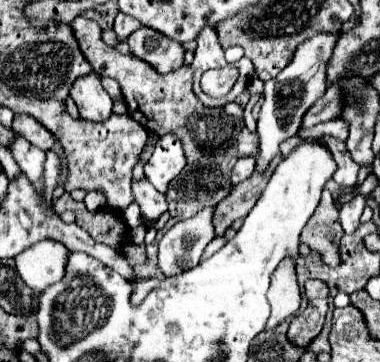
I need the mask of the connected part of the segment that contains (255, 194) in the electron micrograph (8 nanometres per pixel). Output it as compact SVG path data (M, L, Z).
M278 154L278 156L272 160L272 164L268 166L268 170L266 170L264 174L254 172L254 176L250 176L246 182L232 186L230 196L226 196L226 198L216 206L216 212L214 212L214 218L212 218L216 238L220 238L220 236L224 234L224 230L232 226L234 220L244 218L244 216L252 210L252 206L254 206L256 200L260 198L260 192L264 190L268 178L270 178L270 174L272 174L272 170L278 166L280 160L282 160L282 154Z

